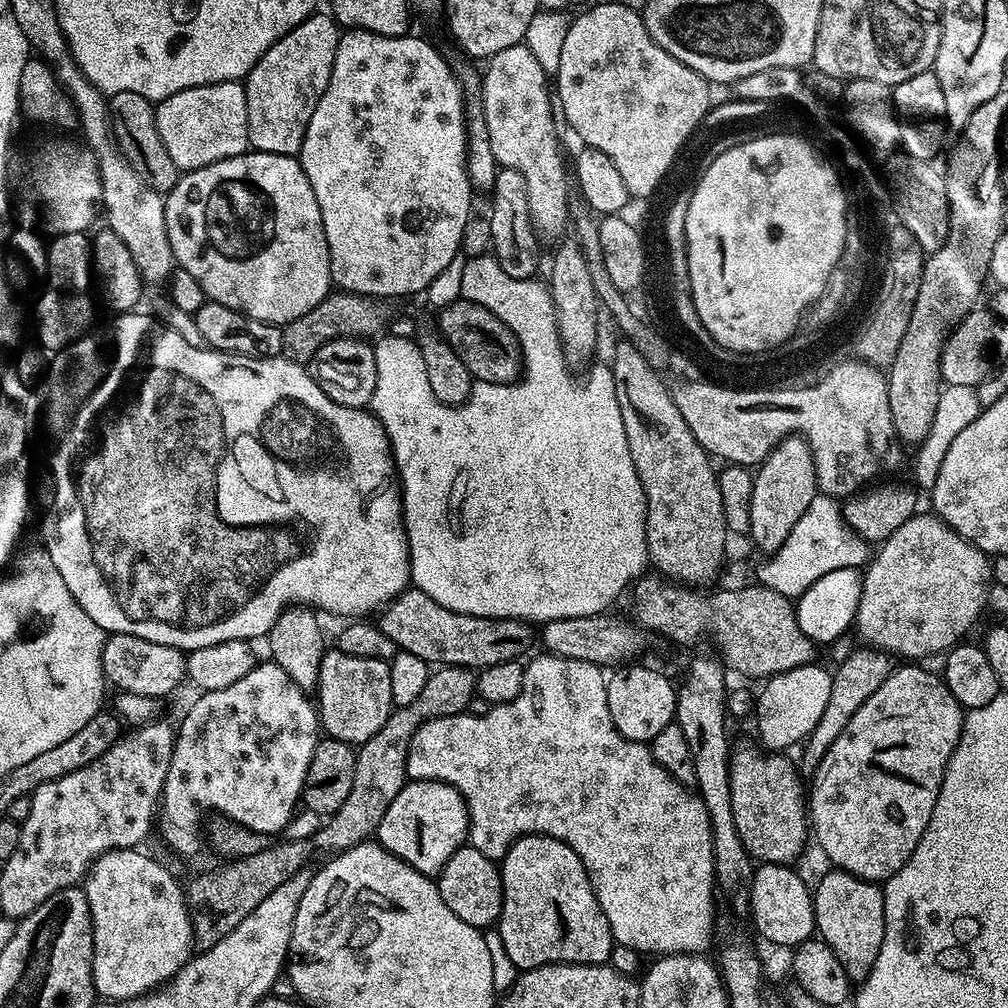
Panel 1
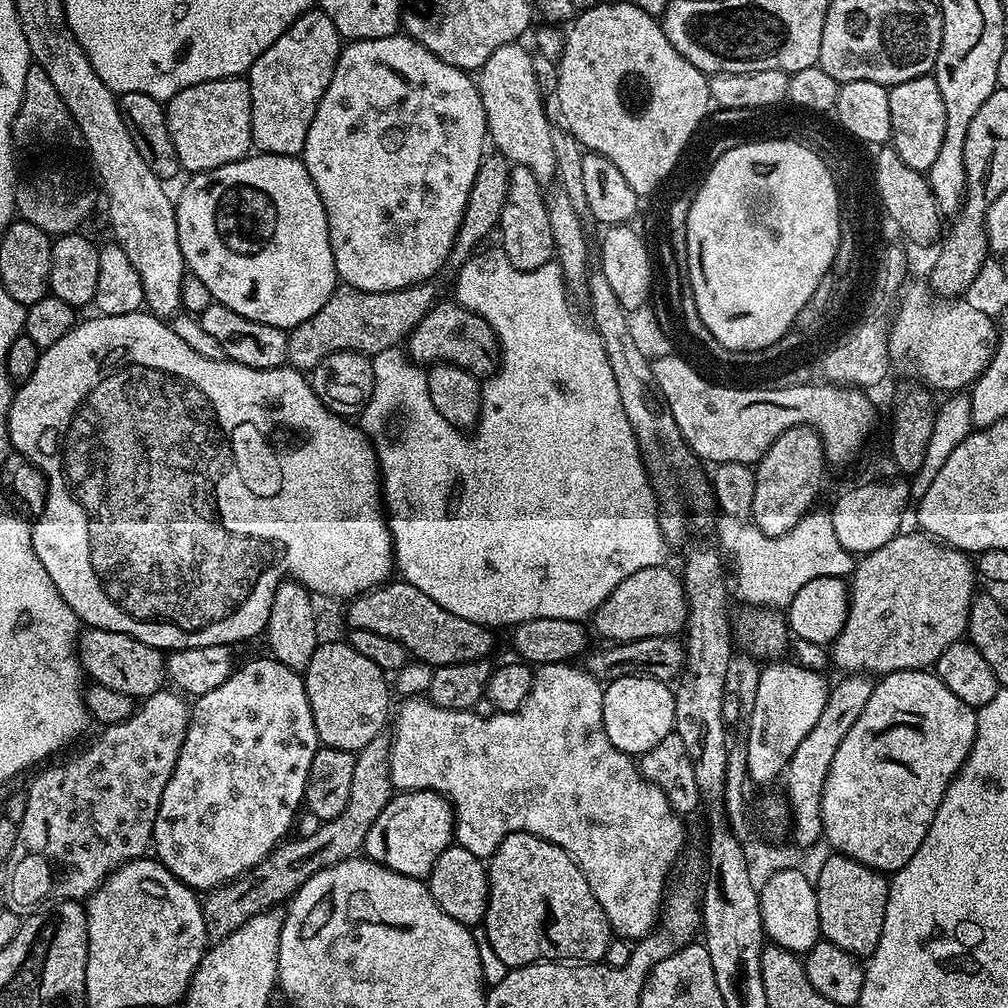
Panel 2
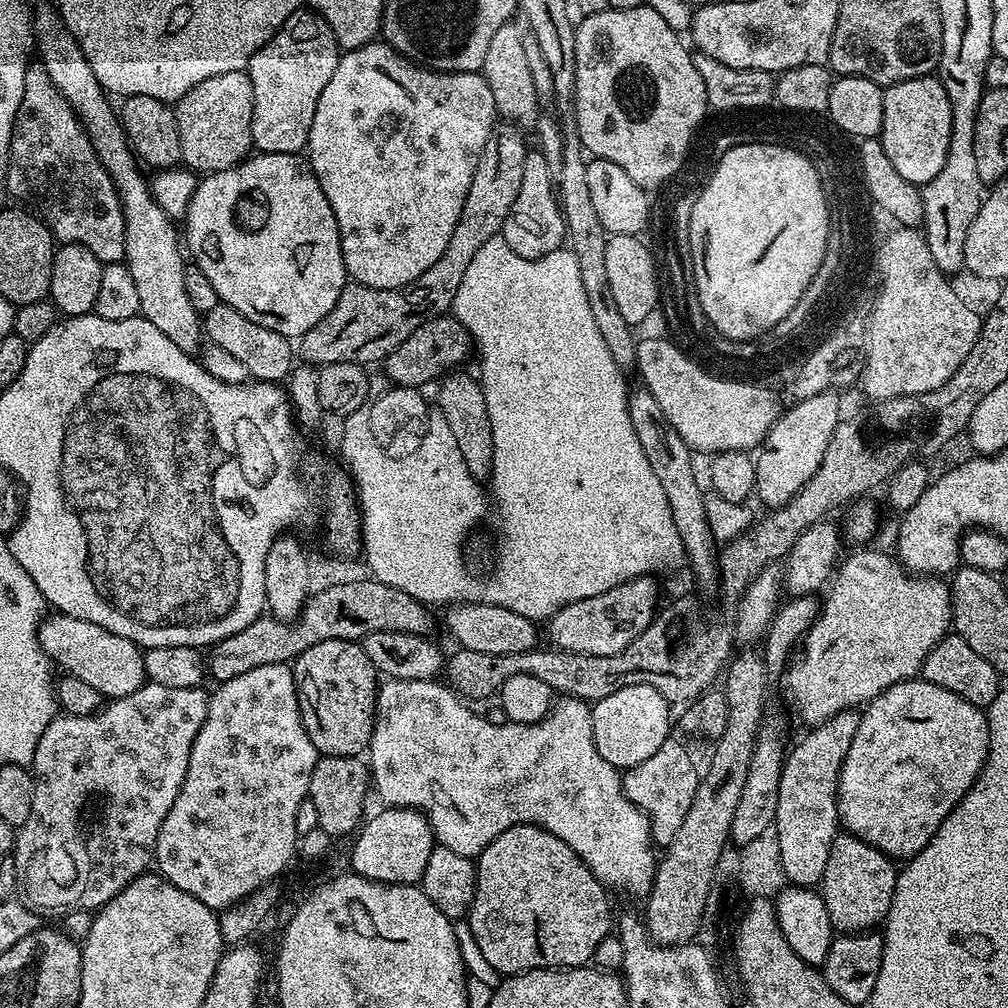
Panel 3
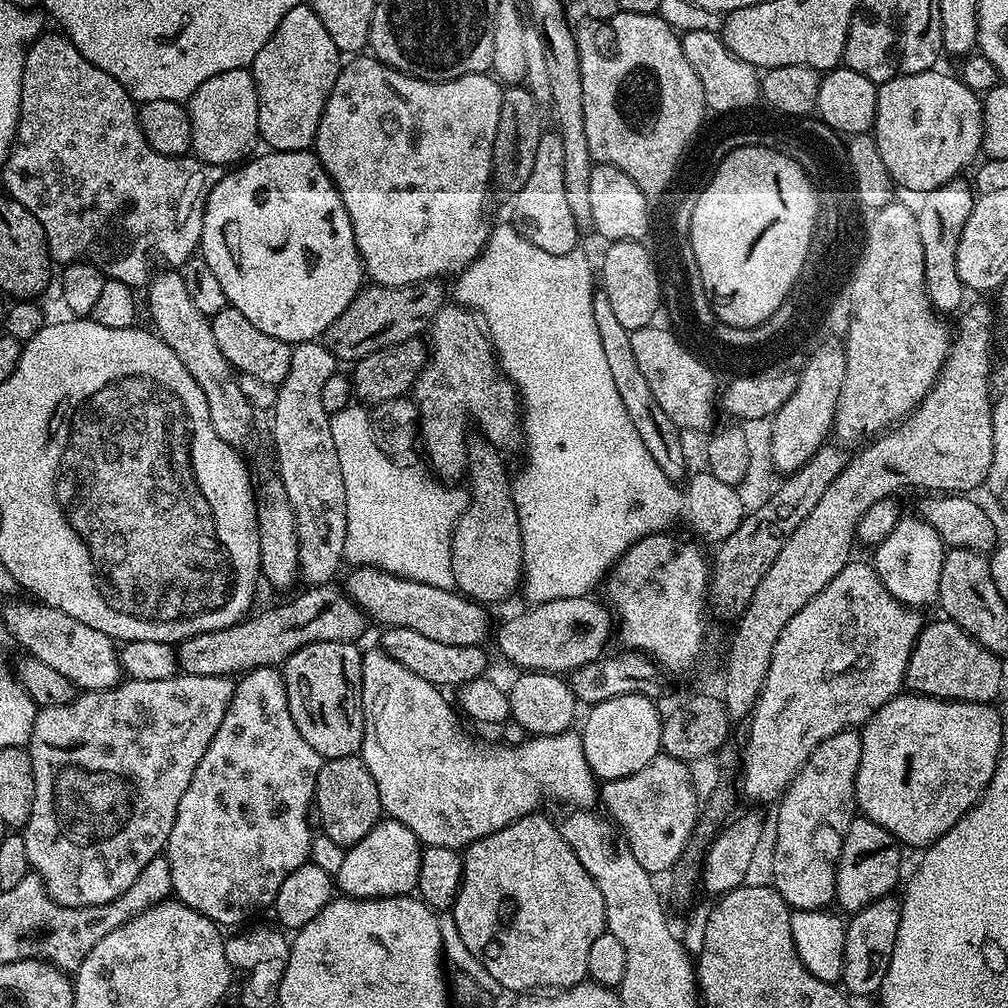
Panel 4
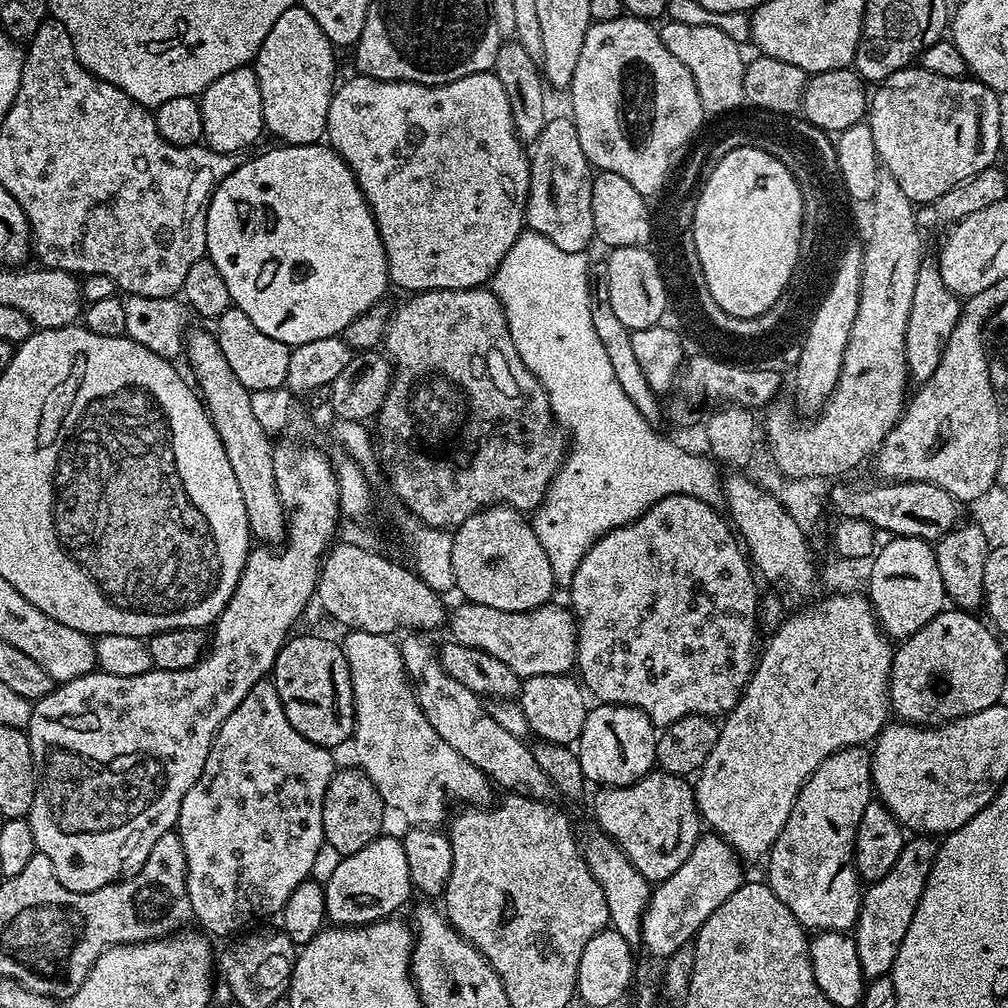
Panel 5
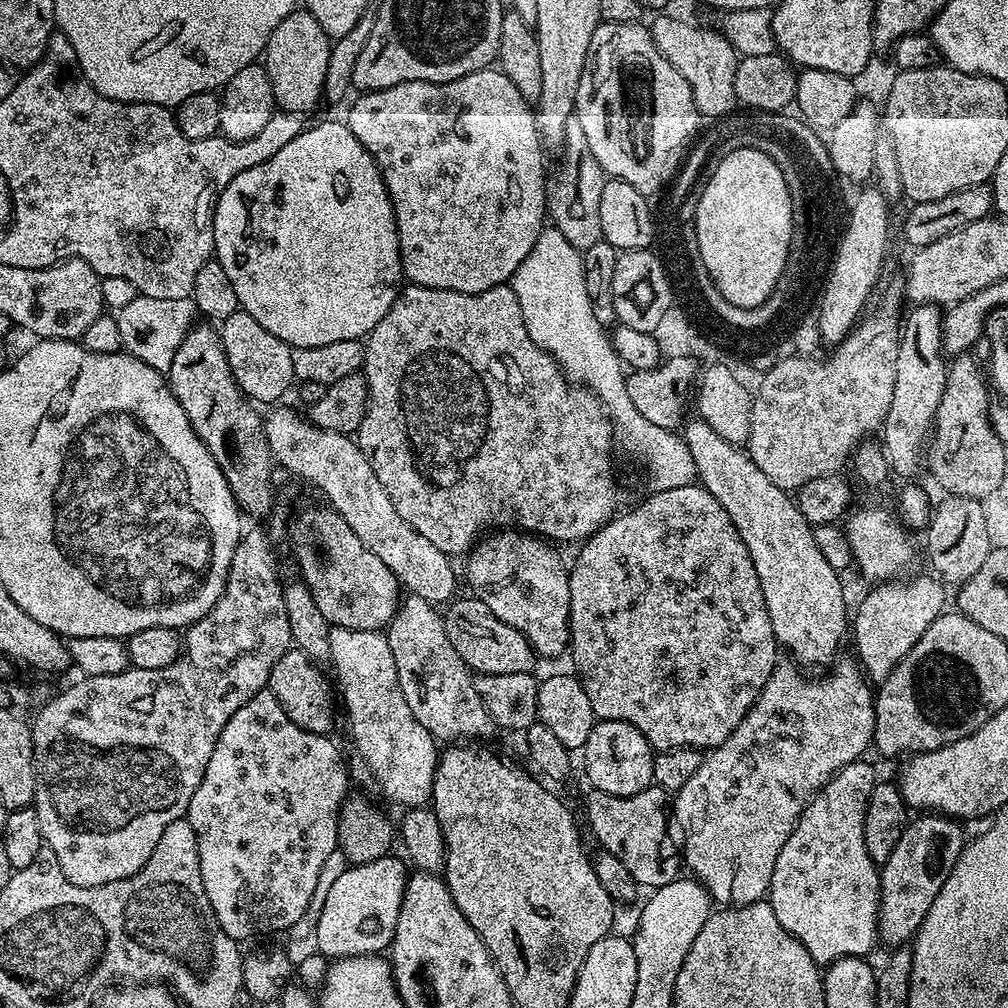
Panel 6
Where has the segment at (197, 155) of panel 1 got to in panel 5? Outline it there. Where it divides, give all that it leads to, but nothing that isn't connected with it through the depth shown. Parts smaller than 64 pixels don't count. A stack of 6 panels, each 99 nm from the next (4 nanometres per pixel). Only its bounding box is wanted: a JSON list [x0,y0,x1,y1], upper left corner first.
[198,67,265,154]

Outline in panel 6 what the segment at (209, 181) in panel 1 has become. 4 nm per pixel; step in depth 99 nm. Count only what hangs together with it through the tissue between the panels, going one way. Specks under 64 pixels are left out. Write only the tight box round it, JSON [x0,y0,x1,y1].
[212,120,404,350]

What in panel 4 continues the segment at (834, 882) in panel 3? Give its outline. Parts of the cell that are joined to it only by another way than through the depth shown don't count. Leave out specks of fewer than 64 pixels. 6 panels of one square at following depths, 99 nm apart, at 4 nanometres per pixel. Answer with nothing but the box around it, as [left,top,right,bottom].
[836,815,901,914]

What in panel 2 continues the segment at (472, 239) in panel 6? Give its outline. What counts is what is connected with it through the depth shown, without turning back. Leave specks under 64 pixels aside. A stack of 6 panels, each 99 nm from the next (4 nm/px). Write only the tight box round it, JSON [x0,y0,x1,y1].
[302,34,489,291]

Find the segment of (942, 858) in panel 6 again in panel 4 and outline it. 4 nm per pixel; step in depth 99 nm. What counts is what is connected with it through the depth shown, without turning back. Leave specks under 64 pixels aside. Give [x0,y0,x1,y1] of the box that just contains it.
[840,894,900,997]

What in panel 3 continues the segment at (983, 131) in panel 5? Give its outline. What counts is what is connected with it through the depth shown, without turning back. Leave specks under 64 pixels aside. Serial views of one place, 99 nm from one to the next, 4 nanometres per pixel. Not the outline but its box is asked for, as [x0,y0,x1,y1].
[878,75,952,186]

